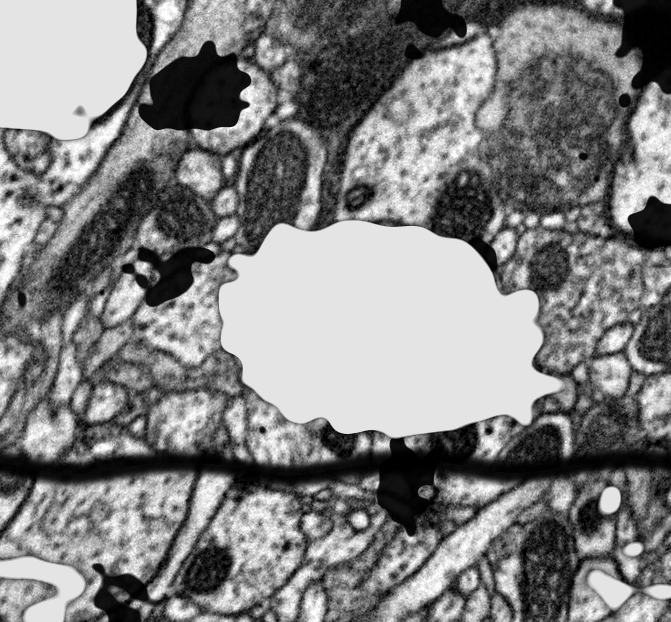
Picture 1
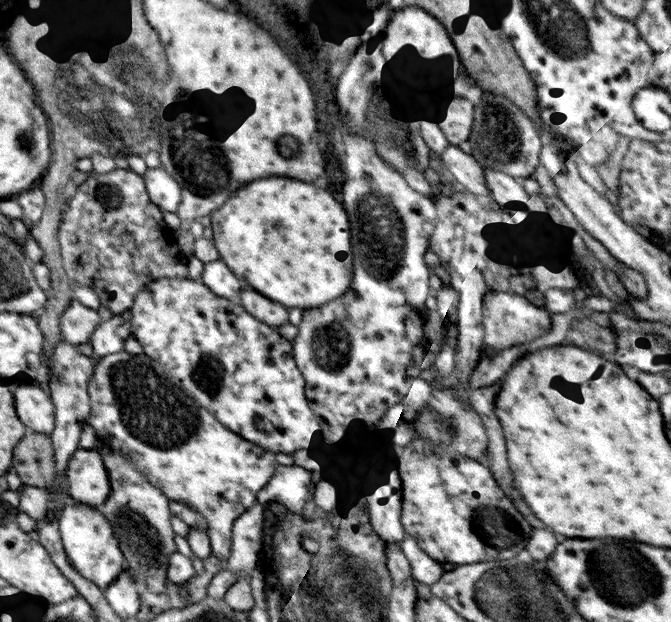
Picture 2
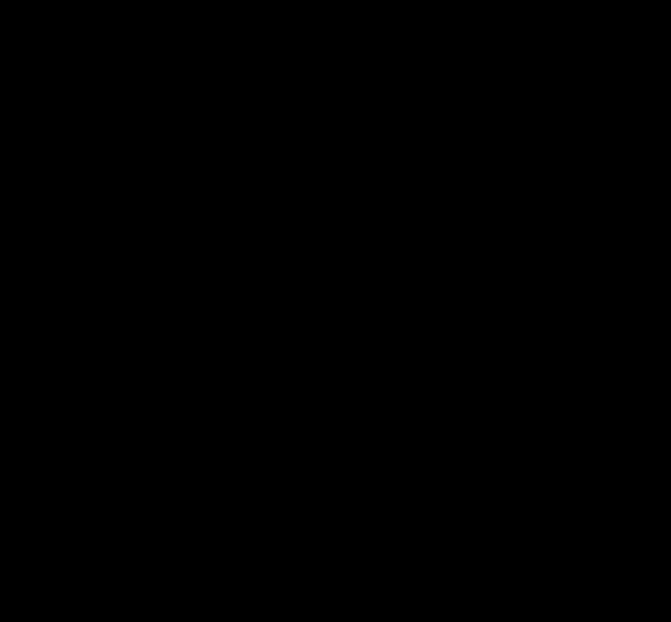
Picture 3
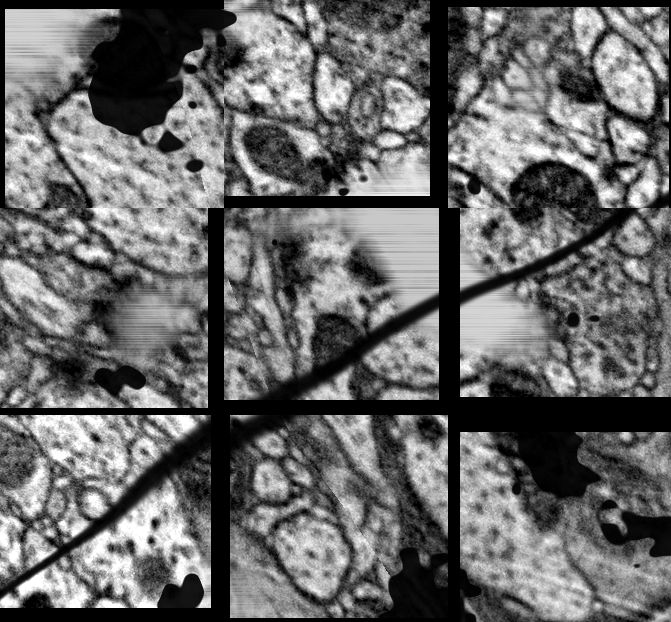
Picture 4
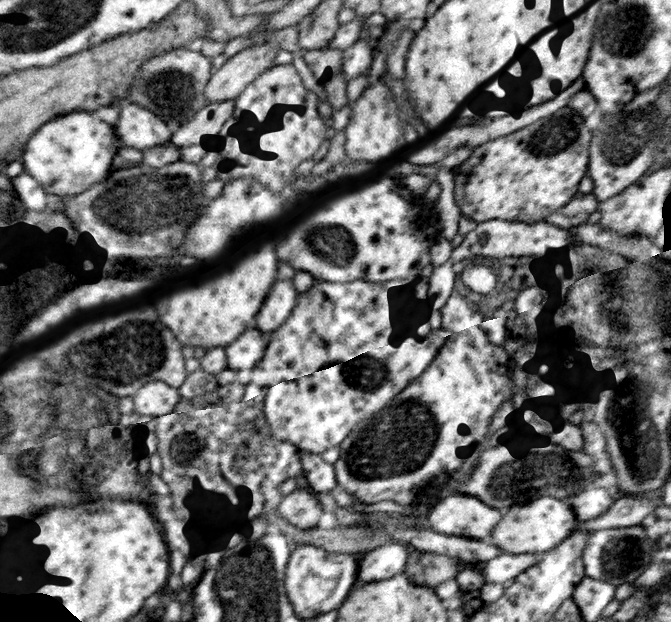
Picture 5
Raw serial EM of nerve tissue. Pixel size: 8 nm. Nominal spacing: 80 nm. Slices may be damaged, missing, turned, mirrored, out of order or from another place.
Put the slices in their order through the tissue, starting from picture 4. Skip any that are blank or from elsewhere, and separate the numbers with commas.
4, 2, 5, 1

